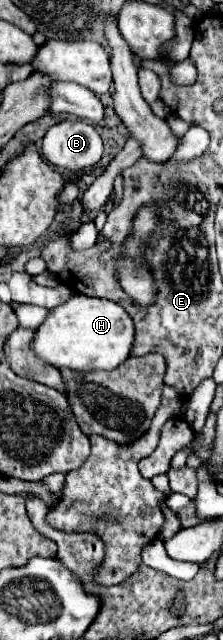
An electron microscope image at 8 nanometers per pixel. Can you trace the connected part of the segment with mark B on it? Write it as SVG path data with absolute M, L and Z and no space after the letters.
M62 120L46 132L42 154L50 164L80 170L98 164L102 158L102 138L84 120Z

